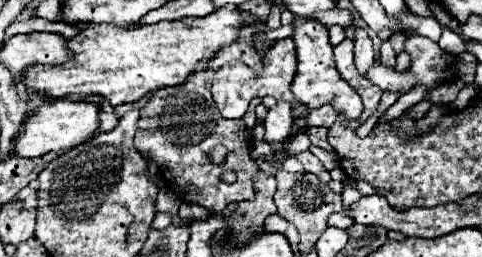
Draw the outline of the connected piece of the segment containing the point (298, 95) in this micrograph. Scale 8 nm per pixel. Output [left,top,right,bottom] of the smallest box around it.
[291,18,363,118]

